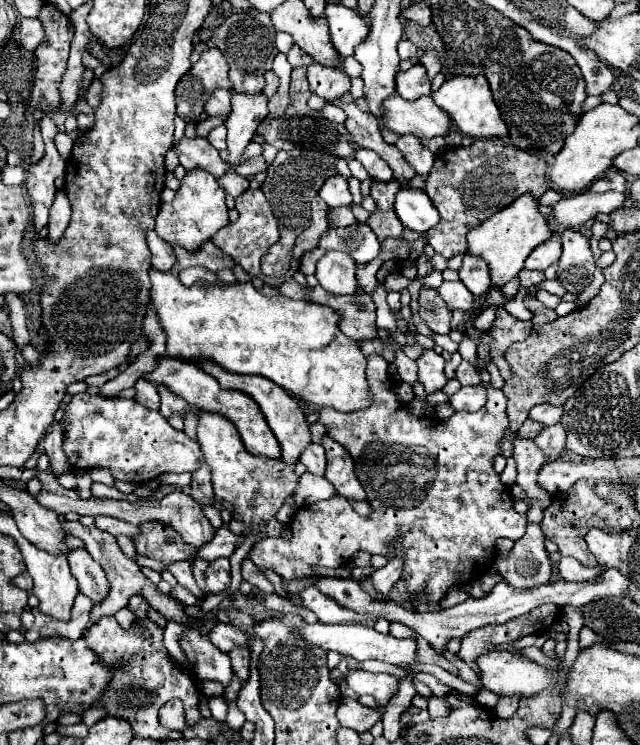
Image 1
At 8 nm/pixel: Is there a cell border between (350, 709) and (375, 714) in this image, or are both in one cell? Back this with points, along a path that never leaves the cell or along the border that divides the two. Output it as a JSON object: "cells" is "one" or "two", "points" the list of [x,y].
{"cells":"one","points":[[363,711]]}

